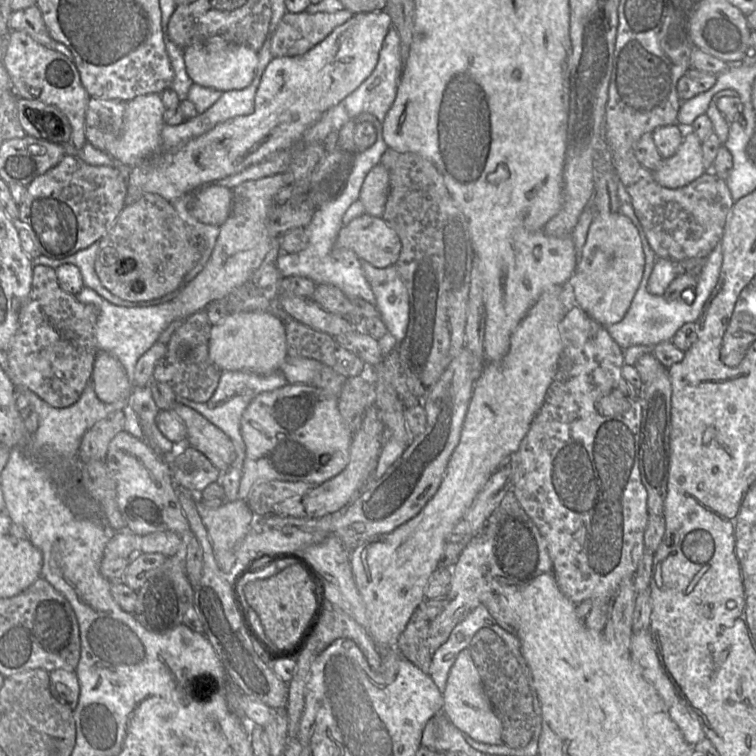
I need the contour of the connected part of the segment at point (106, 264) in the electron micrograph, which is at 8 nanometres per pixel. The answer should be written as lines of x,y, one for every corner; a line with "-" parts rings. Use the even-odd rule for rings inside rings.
154,193
126,205
99,243
95,270
101,283
115,296
131,302
161,298
174,291
205,249
203,237
182,221
172,202

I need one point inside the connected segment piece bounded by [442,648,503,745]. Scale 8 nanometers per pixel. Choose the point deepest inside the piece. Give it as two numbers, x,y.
466,705

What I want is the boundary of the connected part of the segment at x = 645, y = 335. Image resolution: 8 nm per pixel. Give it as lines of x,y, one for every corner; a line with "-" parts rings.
643,227
636,228
638,229
645,255
643,276
623,319
618,323
605,326
610,336
622,349
635,345
653,347
663,341
671,341
675,333
685,323
696,322
702,313
706,301
717,284
723,262
721,246
717,245
706,257
706,263
698,275
695,289
688,291
686,297
668,300
661,295
653,295
648,292
647,283
657,260
657,255
649,245

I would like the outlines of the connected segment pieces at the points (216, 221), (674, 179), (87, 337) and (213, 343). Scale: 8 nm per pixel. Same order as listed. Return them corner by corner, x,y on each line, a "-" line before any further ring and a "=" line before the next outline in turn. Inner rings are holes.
208,184
195,191
191,213
200,222
220,227
230,216
232,206
231,189
217,184
=
686,129
676,153
663,159
660,167
651,172
661,186
675,189
689,184
706,171
702,142
693,130
=
34,266
31,291
21,307
17,331
5,351
9,377
15,386
33,391
55,408
75,404
92,376
98,351
98,314
95,305
81,303
60,287
55,269
=
250,311
250,312
236,312
228,313
226,317
218,324
211,328
209,339
209,358
221,371
246,371
260,375
267,375
273,372
279,372
285,358
287,356
287,342
283,321
271,314
269,311

